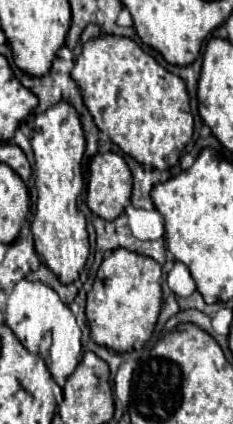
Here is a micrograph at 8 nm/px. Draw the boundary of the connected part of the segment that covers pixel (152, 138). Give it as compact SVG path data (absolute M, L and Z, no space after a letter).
M102 35L84 43L82 55L76 59L72 69L72 77L78 81L82 89L84 103L94 117L94 123L100 131L104 131L112 143L116 143L126 155L134 157L146 169L172 169L178 165L180 155L186 143L192 139L192 113L188 105L188 93L184 81L172 73L168 73L162 65L154 61L146 51L142 51L132 39L128 37L114 37Z

